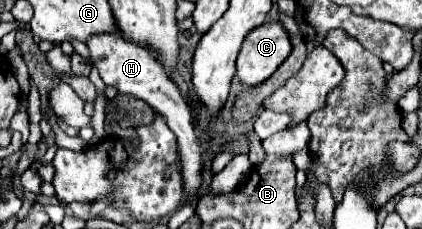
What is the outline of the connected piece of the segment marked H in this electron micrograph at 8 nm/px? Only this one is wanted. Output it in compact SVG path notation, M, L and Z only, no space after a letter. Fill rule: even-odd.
M113 33L93 35L87 41L87 47L91 51L91 59L97 65L105 85L113 85L119 89L119 93L129 93L129 95L135 95L135 97L147 101L157 113L161 113L167 119L169 129L175 133L175 137L179 141L187 197L189 197L189 201L195 201L197 199L195 193L201 185L201 157L203 157L205 149L201 147L201 143L195 135L195 125L191 121L189 105L181 97L177 85L165 75L163 67L157 63L157 59L151 55L149 49L145 49L143 45L133 43L133 41L125 41L121 35L113 35Z

